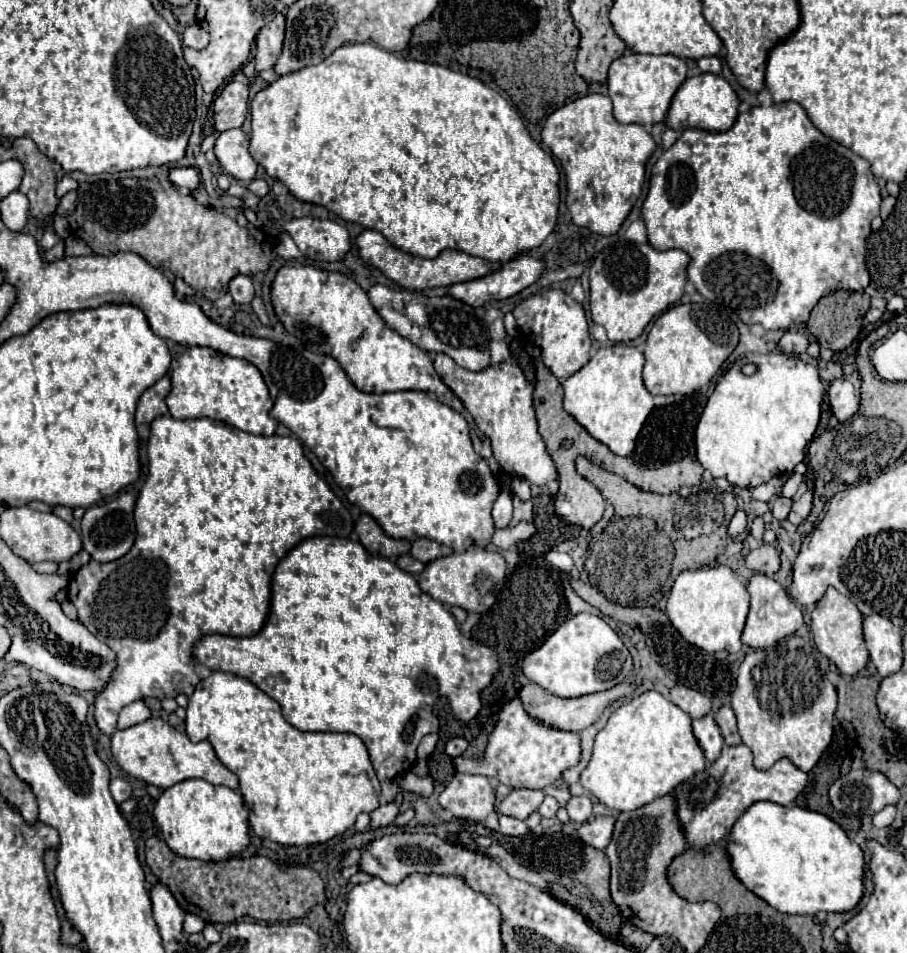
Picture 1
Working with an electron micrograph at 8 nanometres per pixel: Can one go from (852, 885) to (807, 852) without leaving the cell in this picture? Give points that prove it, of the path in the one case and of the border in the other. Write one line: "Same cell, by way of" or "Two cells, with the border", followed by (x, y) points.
Same cell, by way of (818, 862)

